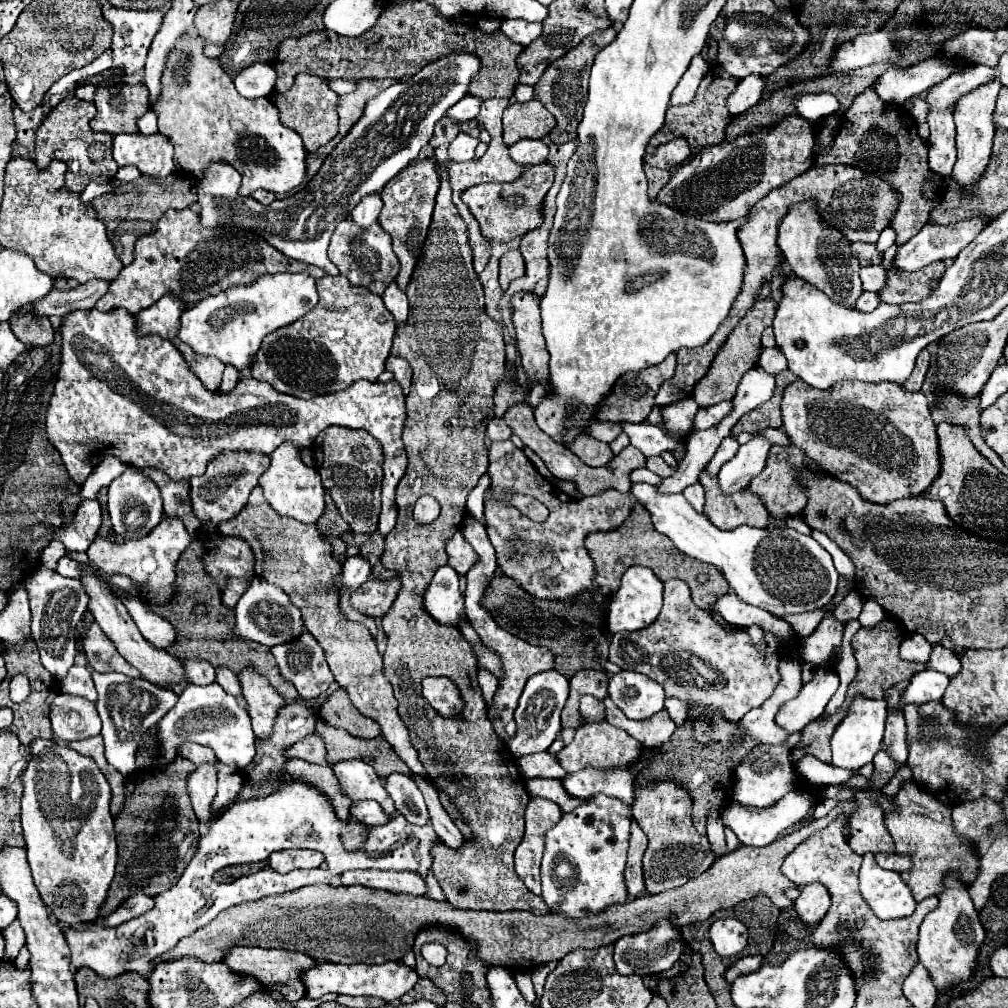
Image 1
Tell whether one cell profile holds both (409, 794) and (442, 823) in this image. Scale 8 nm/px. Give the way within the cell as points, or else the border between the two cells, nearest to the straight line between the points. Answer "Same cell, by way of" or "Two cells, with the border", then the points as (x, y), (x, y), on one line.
Two cells, with the border (412, 776), (414, 782), (416, 782), (418, 788), (422, 791), (422, 794), (424, 795), (430, 813), (430, 823)

